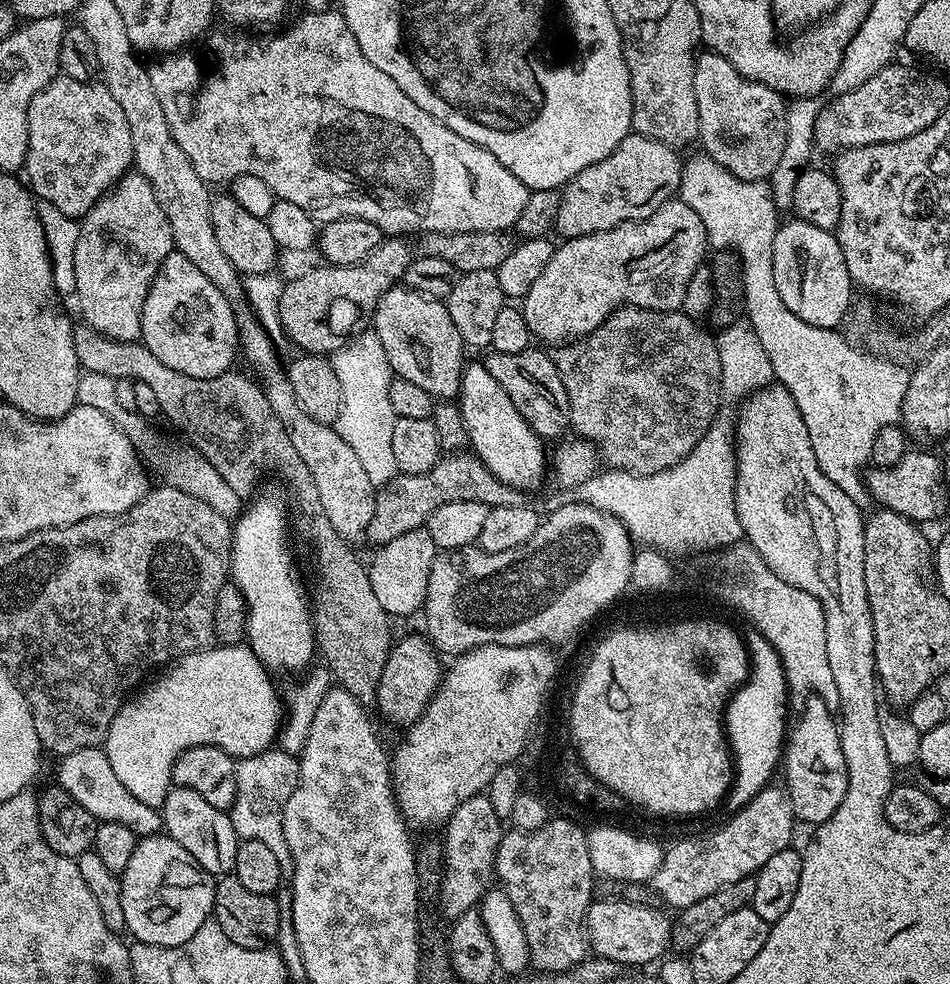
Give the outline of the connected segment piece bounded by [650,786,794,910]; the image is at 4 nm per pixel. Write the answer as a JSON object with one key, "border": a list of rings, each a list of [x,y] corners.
{"border":[[[769,786],[758,793],[745,808],[739,809],[729,824],[721,826],[717,832],[708,832],[705,836],[688,836],[669,847],[664,853],[662,866],[651,878],[650,887],[657,897],[664,899],[663,903],[669,909],[679,910],[686,906],[694,906],[701,898],[714,894],[714,890],[722,890],[722,886],[730,886],[730,882],[738,882],[747,876],[755,876],[760,867],[770,859],[770,854],[778,854],[778,850],[789,847],[792,841],[792,803],[783,787]]]}

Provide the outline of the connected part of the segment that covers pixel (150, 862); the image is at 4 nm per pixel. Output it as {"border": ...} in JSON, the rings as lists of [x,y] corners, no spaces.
{"border":[[[166,834],[139,837],[134,854],[126,870],[119,873],[119,878],[124,927],[127,935],[133,936],[133,941],[163,948],[182,946],[182,942],[190,942],[190,938],[198,934],[198,926],[205,924],[213,915],[216,880],[205,868],[198,866],[198,862],[194,862],[194,858],[190,858],[190,854],[186,854],[186,850],[174,842],[174,838]]]}

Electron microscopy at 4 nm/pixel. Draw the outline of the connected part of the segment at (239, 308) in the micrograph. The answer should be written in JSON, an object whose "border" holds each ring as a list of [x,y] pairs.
{"border":[[[244,302],[237,303],[235,310],[239,351],[256,371],[255,379],[270,402],[270,410],[278,414],[278,422],[282,422],[286,434],[290,434],[290,442],[294,442],[294,450],[298,450],[298,458],[306,462],[306,470],[310,470],[310,478],[314,478],[314,486],[318,486],[318,502],[322,502],[326,518],[330,518],[330,524],[334,526],[334,530],[338,530],[344,541],[363,541],[370,526],[370,518],[374,514],[377,485],[370,482],[362,462],[358,462],[354,450],[350,450],[350,446],[342,442],[335,427],[310,418],[310,414],[302,410],[298,398],[294,398],[294,386],[290,386],[285,365],[280,365],[280,356],[272,345],[275,344],[273,337],[260,325],[255,312]]]}

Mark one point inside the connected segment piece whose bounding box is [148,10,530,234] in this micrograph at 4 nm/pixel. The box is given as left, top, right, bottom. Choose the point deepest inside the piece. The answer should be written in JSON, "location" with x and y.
{"location":[307,112]}

